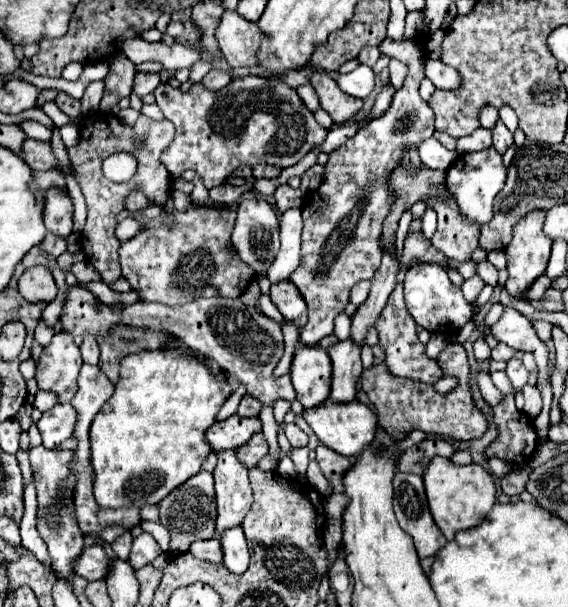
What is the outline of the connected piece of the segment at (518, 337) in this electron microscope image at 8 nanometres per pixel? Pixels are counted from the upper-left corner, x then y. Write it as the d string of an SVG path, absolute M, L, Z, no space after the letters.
M504 308L502 318L492 326L492 334L496 336L498 342L508 344L514 350L520 352L532 352L536 364L538 364L538 379L536 388L542 394L542 412L534 420L536 434L542 442L548 440L548 428L550 428L550 409L552 406L552 388L550 385L550 375L548 374L548 346L538 338L538 334L532 328L532 322L522 316L514 308Z

